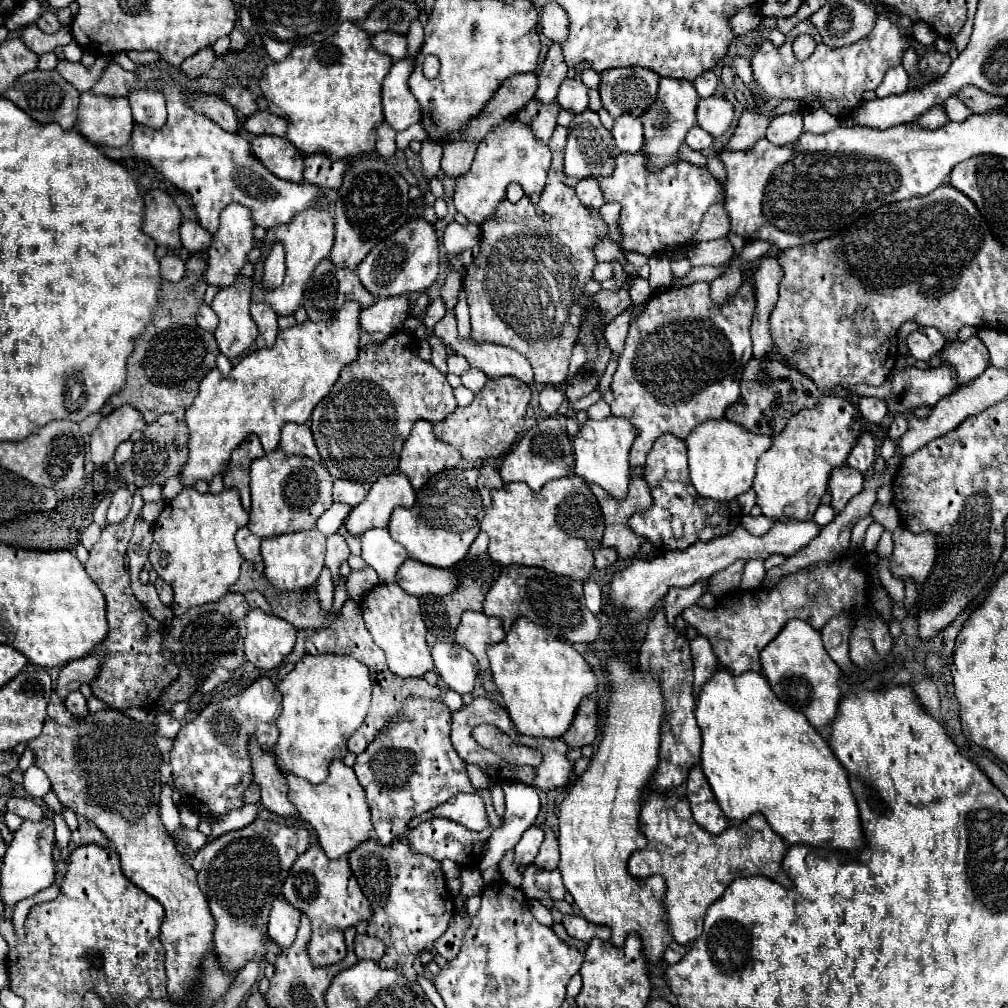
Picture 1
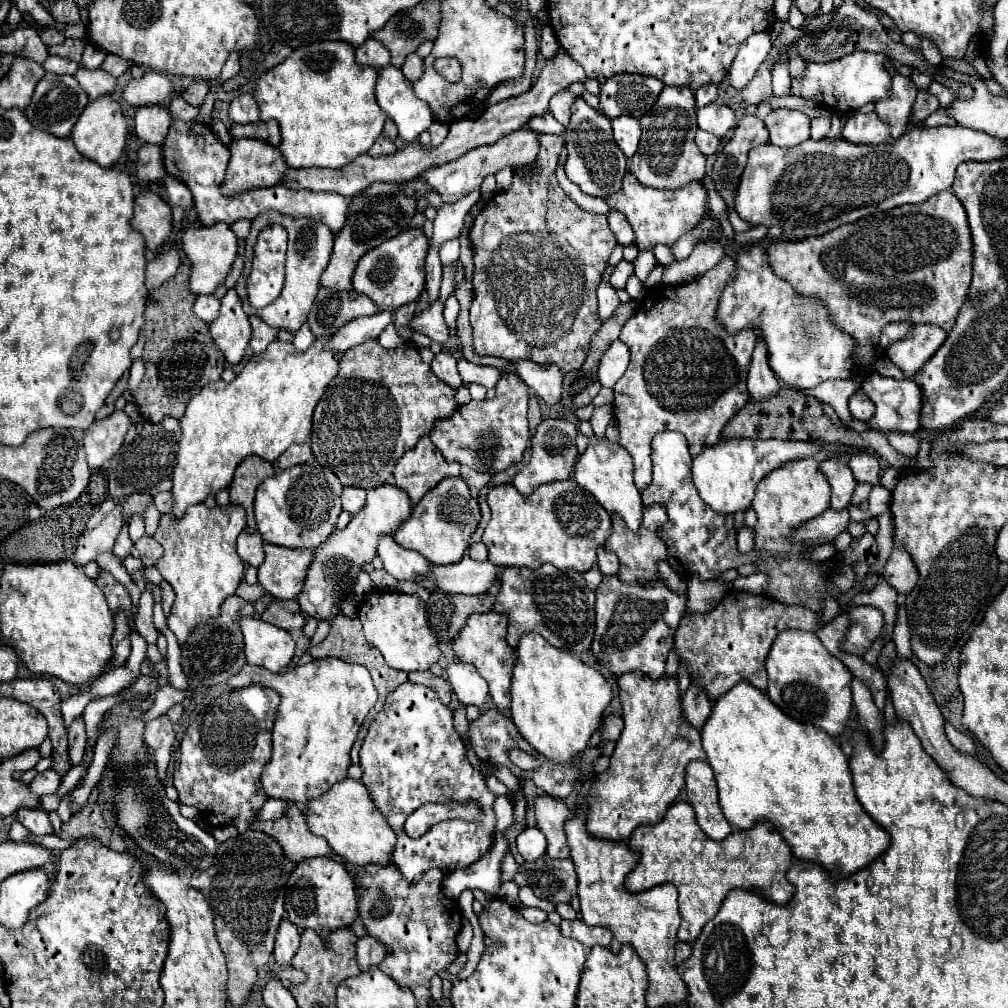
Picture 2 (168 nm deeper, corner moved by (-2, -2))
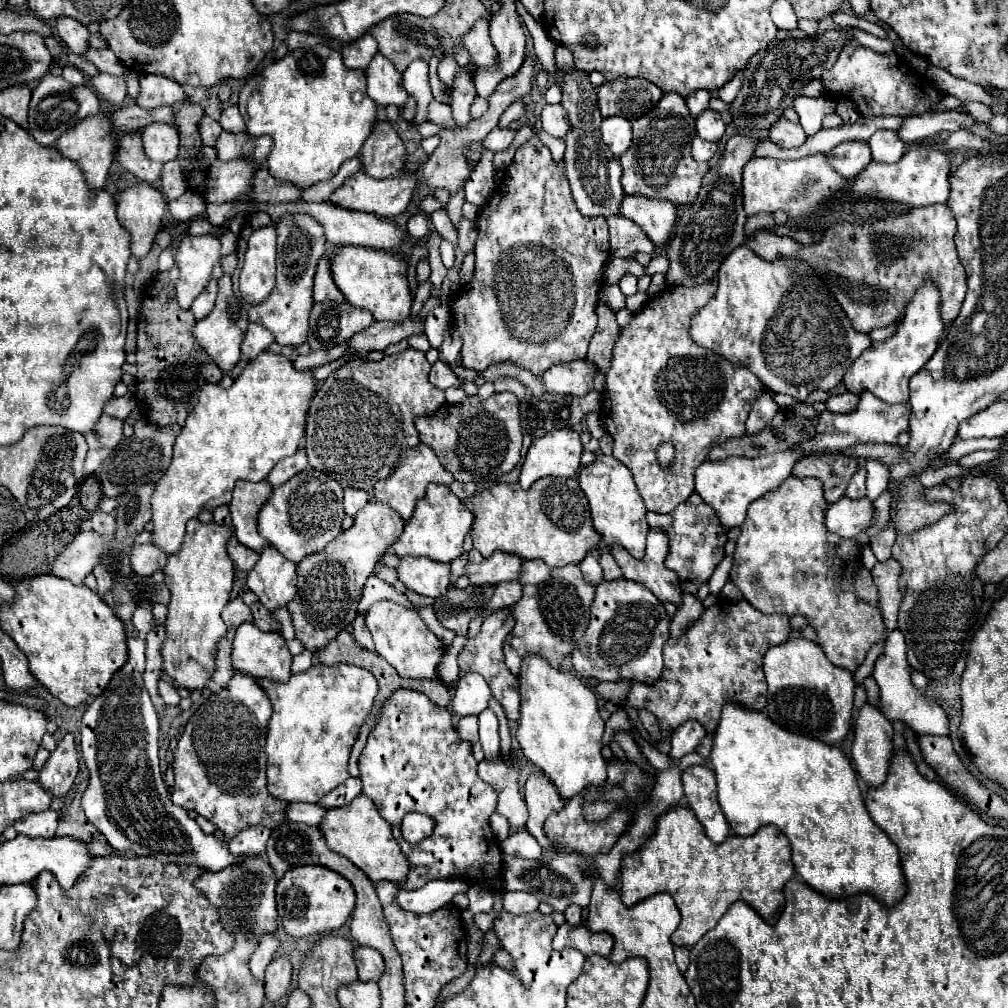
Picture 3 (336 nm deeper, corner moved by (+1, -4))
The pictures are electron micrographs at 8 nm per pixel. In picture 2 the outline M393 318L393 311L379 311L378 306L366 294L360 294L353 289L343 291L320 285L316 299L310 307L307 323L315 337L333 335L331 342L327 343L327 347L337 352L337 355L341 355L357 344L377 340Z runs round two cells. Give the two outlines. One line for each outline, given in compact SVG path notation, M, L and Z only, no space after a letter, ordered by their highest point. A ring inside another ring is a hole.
M320 285L307 323L315 337L335 335L337 330L354 318L372 316L378 311L378 306L366 294L353 289L343 291Z
M381 310L372 316L354 318L342 326L340 330L337 330L331 342L327 343L327 347L337 352L337 355L341 355L357 344L377 340L386 326L393 321L393 318L391 310Z

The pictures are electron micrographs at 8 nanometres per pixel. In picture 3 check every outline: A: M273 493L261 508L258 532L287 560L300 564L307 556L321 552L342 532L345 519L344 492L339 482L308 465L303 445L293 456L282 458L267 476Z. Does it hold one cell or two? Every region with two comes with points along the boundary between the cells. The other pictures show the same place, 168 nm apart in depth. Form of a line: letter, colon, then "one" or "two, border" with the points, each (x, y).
A: two, border (309, 466), (291, 477), (274, 489)

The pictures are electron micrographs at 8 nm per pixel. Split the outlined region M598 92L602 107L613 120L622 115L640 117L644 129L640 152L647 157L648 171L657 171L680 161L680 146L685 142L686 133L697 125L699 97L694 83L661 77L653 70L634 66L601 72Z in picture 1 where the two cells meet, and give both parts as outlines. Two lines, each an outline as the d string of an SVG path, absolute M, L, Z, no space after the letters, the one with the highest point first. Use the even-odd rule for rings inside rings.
M641 66L614 68L600 73L598 92L602 107L612 116L612 119L622 115L642 117L656 101L661 76Z
M661 77L656 101L640 117L644 129L644 143L640 152L647 157L648 171L657 171L680 161L680 146L685 142L686 133L697 125L698 101L694 83L688 80Z

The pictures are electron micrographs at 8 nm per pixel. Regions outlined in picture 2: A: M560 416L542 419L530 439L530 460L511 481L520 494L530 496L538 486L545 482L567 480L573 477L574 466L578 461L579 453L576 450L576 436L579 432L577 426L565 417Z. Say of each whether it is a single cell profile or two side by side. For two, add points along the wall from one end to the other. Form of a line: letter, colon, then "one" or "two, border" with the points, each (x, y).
A: one

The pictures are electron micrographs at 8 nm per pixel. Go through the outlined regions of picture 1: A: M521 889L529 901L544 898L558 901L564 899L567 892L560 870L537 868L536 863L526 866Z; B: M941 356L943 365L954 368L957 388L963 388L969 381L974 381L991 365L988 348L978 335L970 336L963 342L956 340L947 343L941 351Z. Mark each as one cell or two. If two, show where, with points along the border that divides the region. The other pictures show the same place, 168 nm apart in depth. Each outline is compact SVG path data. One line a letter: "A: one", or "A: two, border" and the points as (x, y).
A: one
B: one

